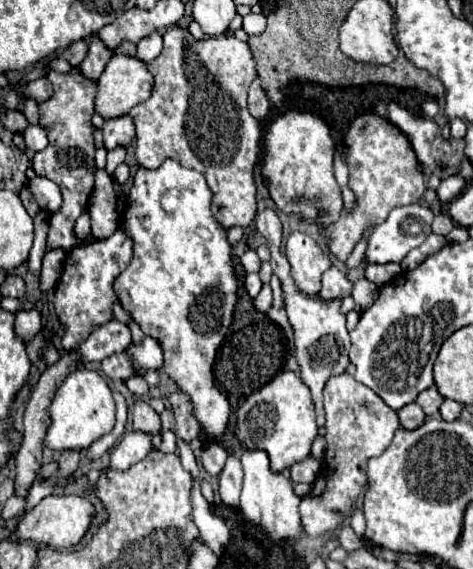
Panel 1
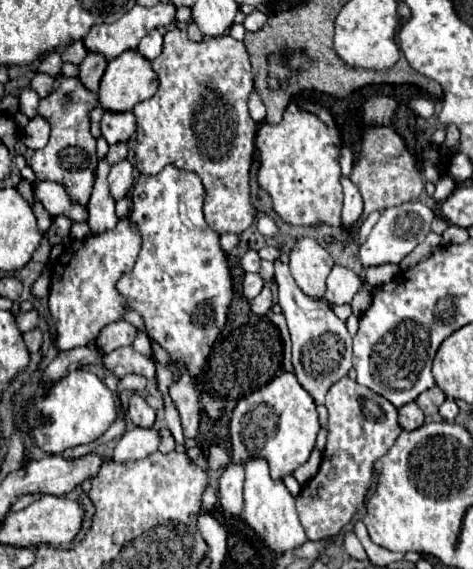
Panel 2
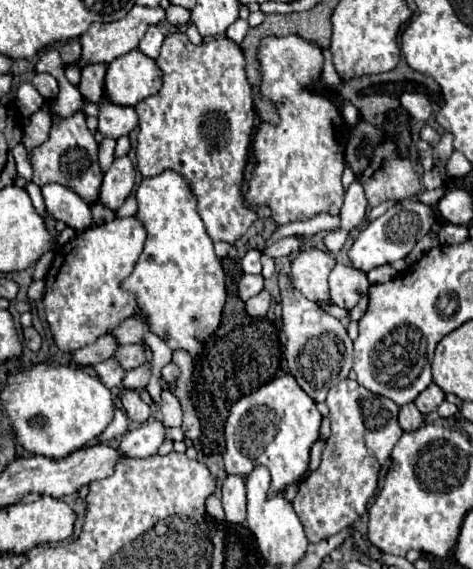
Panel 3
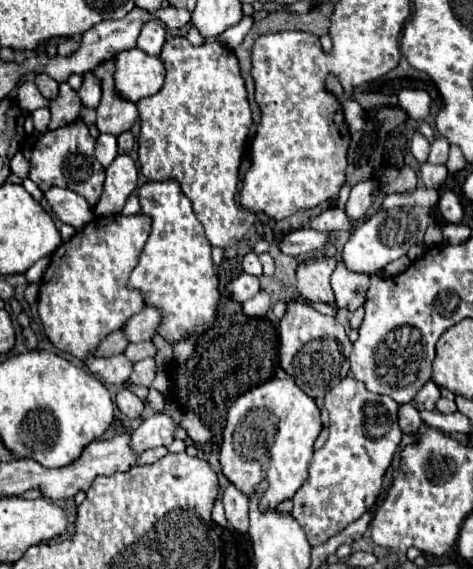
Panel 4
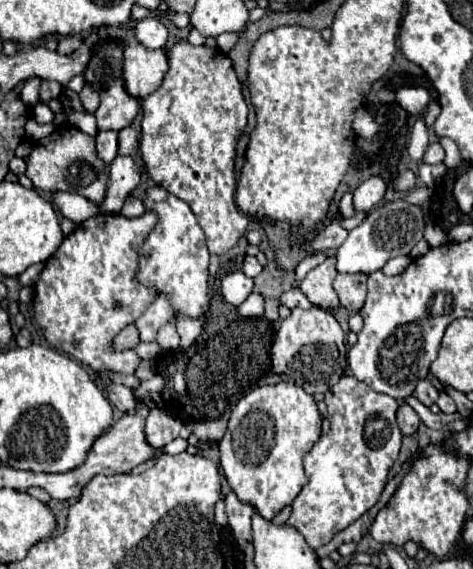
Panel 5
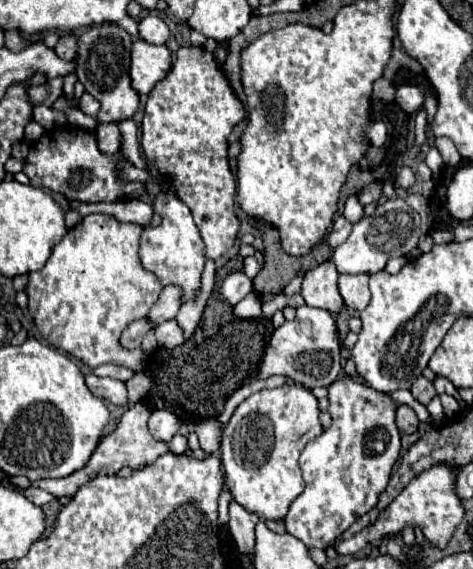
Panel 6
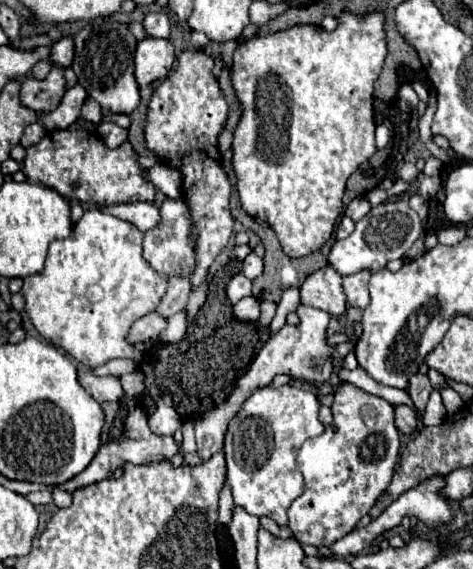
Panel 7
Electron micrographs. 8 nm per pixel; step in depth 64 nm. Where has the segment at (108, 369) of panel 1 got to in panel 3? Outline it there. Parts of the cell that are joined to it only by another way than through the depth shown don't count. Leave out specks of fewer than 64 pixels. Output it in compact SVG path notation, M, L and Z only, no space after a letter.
M142 344L120 346L114 356L116 356L116 360L118 360L126 370L132 370L132 368L136 368L138 364L142 364L142 362L146 360L146 356L144 356L144 346L142 346Z

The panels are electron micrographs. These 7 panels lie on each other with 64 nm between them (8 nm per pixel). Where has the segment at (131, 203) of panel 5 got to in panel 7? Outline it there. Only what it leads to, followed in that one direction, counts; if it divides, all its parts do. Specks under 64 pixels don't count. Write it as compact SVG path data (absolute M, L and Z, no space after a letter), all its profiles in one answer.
M136 202L136 204L116 204L102 208L108 214L114 214L130 224L134 224L138 230L148 232L154 230L160 224L160 210L154 204L148 202Z

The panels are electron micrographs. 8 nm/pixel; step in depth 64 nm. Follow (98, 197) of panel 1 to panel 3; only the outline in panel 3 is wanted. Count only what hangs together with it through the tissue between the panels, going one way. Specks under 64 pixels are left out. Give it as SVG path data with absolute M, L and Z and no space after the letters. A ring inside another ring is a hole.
M104 138L98 144L98 160L100 160L102 172L106 172L110 168L110 164L114 162L114 148L116 148L116 140L112 140L112 138ZM100 200L92 204L92 222L94 222L94 224L98 224L98 222L106 222L106 220L112 220L114 216L116 216L116 214L114 214L112 210L108 210L106 206L102 206Z

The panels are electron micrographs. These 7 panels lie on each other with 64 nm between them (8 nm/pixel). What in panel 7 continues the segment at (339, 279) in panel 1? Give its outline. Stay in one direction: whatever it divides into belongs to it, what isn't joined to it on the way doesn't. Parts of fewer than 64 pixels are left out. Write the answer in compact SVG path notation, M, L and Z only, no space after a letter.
M360 270L356 274L344 276L342 284L344 284L344 292L348 298L350 306L358 306L358 308L366 308L370 302L370 294L368 294L368 280L370 280L370 272L368 270Z

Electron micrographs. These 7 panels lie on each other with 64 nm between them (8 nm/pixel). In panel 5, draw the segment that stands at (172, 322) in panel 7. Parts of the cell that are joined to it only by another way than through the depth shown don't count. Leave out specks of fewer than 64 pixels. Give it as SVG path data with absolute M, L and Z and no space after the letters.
M162 326L158 330L158 344L162 350L178 350L180 348L180 336L174 326Z

